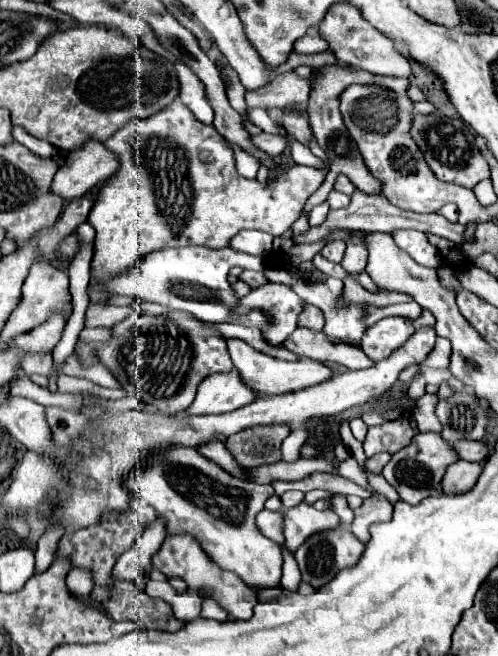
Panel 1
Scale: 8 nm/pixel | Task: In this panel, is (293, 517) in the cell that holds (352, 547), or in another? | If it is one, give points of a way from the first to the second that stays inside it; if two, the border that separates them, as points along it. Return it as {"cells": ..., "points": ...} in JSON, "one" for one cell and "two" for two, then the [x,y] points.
{"cells":"two","points":[[295,555],[296,550],[298,550],[298,548],[310,536],[316,534],[316,532],[337,528],[341,525]]}

